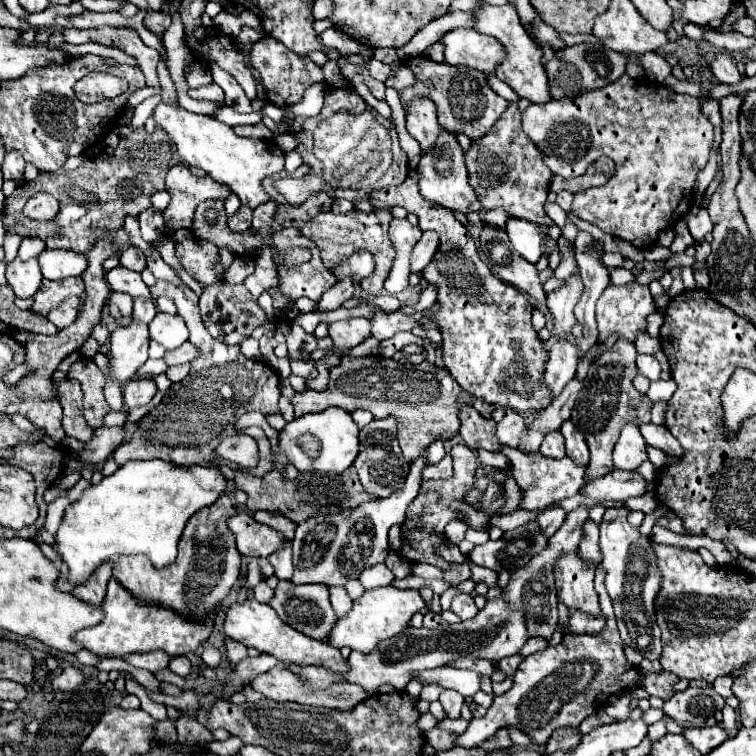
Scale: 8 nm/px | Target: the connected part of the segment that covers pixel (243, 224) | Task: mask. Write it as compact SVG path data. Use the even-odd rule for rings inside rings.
M240 206L236 214L228 216L228 226L234 232L246 232L252 226L252 210L246 206Z

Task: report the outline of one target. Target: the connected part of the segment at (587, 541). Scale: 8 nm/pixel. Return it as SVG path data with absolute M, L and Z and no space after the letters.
M586 522L584 524L584 538L580 542L578 554L582 554L584 562L592 562L592 566L598 568L598 562L602 562L602 552L598 550L598 524Z

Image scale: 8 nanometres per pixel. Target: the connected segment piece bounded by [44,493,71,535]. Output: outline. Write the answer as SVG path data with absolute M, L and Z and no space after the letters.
M66 493L48 504L46 511L46 521L44 525L46 531L53 535L56 534L64 516L65 510L70 503L71 502Z

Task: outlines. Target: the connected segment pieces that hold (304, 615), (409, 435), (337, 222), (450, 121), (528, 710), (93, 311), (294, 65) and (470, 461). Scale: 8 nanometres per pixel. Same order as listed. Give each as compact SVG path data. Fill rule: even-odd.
M280 580L274 596L270 600L270 606L276 610L276 614L294 630L314 638L314 640L326 640L326 634L334 628L334 622L338 622L330 600L328 600L328 588L324 584L304 584L304 586L294 586L290 582Z
M380 354L364 358L346 356L338 366L330 368L330 380L324 390L312 390L306 386L304 392L296 392L292 398L296 416L304 416L308 412L320 412L332 406L342 408L346 412L370 410L374 418L394 416L398 428L396 436L408 462L418 458L416 454L422 448L430 446L434 440L454 438L460 428L460 418L458 418L460 408L466 404L474 406L486 420L492 418L494 412L492 404L476 400L474 396L464 392L448 372L436 368L428 360L424 360L420 366L412 366L412 364L394 362Z
M352 210L348 214L334 214L334 212L322 212L316 218L312 218L310 222L306 222L300 232L308 238L312 238L316 242L316 246L320 248L320 256L322 262L326 264L328 270L332 270L340 260L348 258L352 252L364 248L368 250L372 256L376 256L376 270L372 276L364 278L360 282L362 290L366 290L368 294L380 294L382 284L392 268L394 262L394 246L388 240L388 224L392 220L392 212L390 210L372 210L372 212L358 212Z
M416 56L408 58L406 66L416 74L416 84L404 92L404 94L422 94L436 102L438 106L438 122L442 128L450 130L452 134L464 132L470 140L478 140L484 134L490 132L490 128L496 124L500 114L508 108L508 102L500 98L490 86L482 72L468 68L468 66L452 66L448 62L432 62L428 56Z
M598 568L594 578L600 608L602 614L606 616L606 626L602 628L602 632L600 634L566 632L558 646L548 646L546 650L526 656L514 674L512 688L502 696L494 698L494 704L490 706L484 718L474 718L470 722L466 732L460 734L458 738L458 746L474 748L480 742L488 740L490 736L494 736L498 728L520 726L520 722L524 734L536 740L536 744L546 744L554 730L566 726L580 726L584 718L600 710L606 704L606 700L616 692L632 690L638 686L644 688L650 696L658 696L662 700L668 700L672 696L672 684L678 682L674 674L660 672L660 674L642 676L642 672L626 660L624 642L616 628L612 600L604 588L604 574L606 570Z
M118 230L114 234L114 238L110 242L96 242L96 246L86 252L86 258L88 258L88 268L86 272L82 274L82 280L86 282L86 298L84 298L84 304L78 312L78 318L68 326L68 328L62 328L56 336L42 336L42 334L30 334L24 348L26 348L26 360L24 364L32 370L28 376L24 376L14 388L18 390L18 394L26 394L26 398L54 398L54 390L52 390L52 374L54 370L58 368L58 364L74 350L80 350L80 346L90 338L90 332L92 328L100 322L100 314L102 314L102 306L108 298L106 294L106 280L104 280L104 272L102 272L102 262L112 256L114 252L122 252L126 250L130 244L128 244L128 236L124 230Z
M264 36L260 42L256 42L252 46L252 66L260 72L262 76L262 84L266 88L266 98L276 104L276 106L292 106L296 102L302 100L302 94L308 86L322 82L322 68L316 66L312 60L298 56L296 52L288 50L284 44L280 44L278 40Z
M454 444L452 446L452 460L454 460L454 476L448 480L424 480L418 496L418 510L408 510L406 512L406 522L402 524L402 546L398 554L410 562L426 562L434 564L440 570L448 570L450 562L444 558L438 558L438 546L446 542L444 526L450 520L466 518L470 528L474 530L486 530L486 522L476 522L480 516L480 510L474 510L474 506L466 504L466 490L470 490L475 482L475 474L478 467L478 461L474 450L470 450L466 444Z

